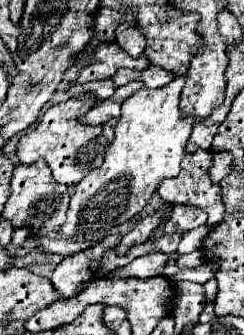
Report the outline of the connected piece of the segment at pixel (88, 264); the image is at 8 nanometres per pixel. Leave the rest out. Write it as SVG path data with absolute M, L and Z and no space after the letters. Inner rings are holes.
M110 234L102 238L96 246L86 248L78 254L66 256L54 270L52 274L52 284L56 290L60 290L62 298L72 298L78 294L78 284L88 282L94 278L94 272L100 266L100 260L106 250L114 248L120 242L120 234Z

